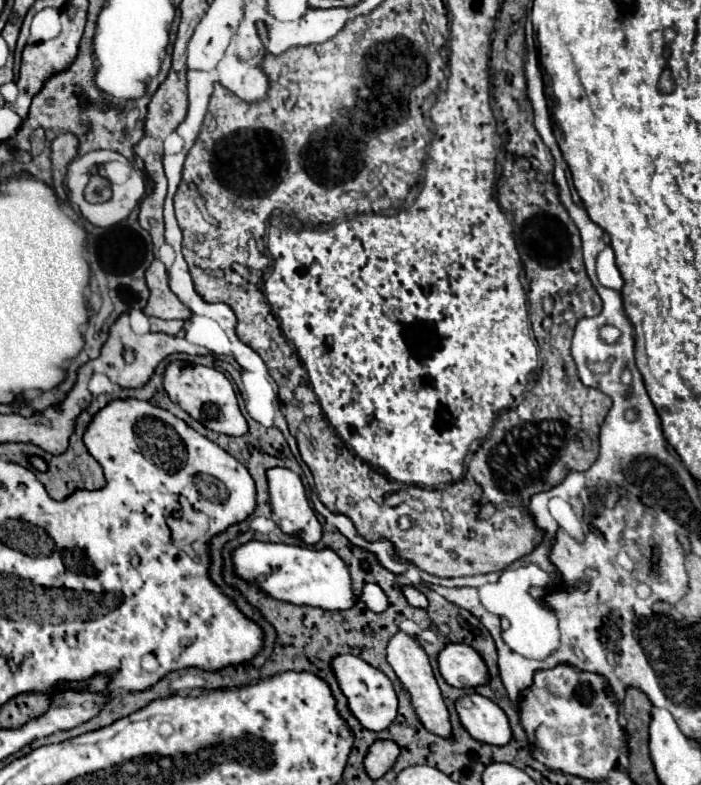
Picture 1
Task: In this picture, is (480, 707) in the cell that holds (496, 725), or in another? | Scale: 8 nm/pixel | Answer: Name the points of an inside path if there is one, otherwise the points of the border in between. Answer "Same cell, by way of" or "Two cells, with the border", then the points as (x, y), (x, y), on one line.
Same cell, by way of (498, 725)

